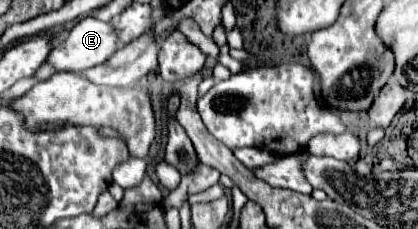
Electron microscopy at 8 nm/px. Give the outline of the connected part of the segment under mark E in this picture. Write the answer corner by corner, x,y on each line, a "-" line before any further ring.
85,16
75,22
67,40
63,40
59,46
55,46
47,60
53,64
53,68
57,72
83,72
91,66
99,66
105,60
109,60
117,52
117,48
119,48
119,36
117,36
113,24

